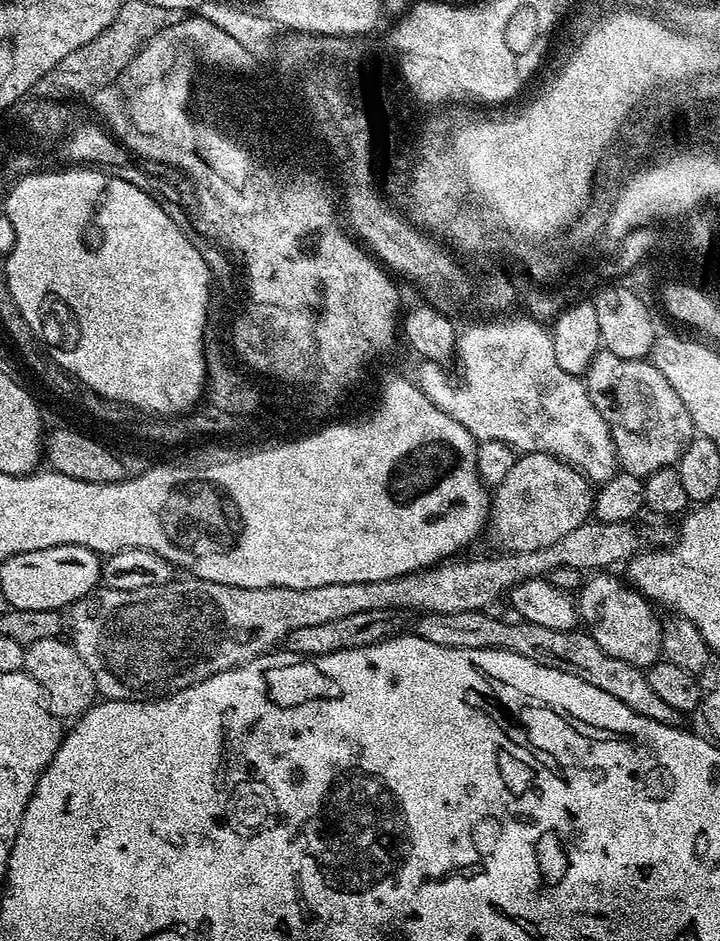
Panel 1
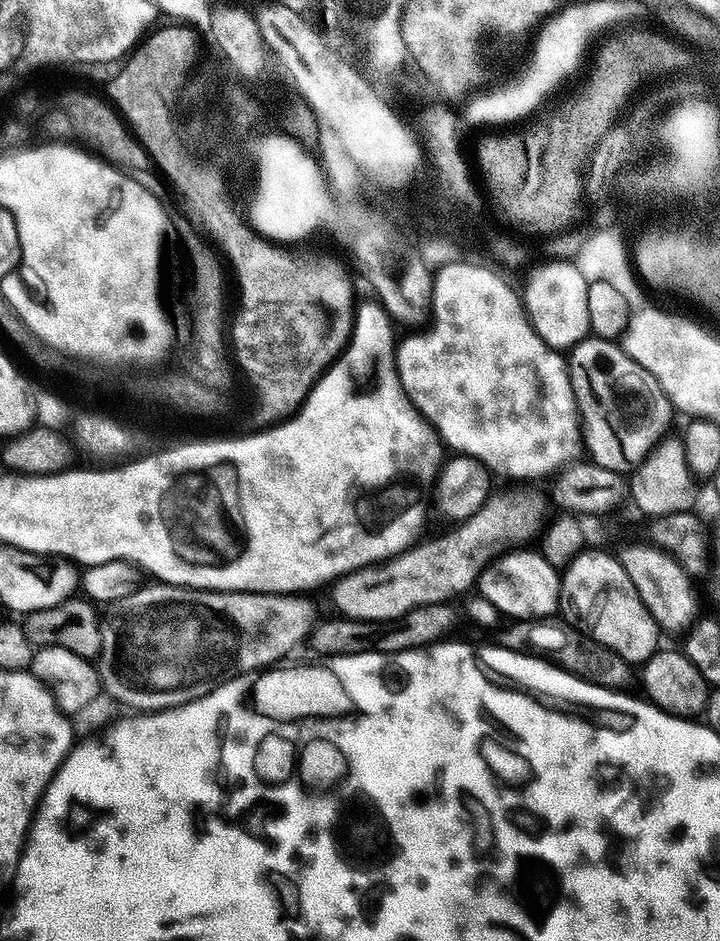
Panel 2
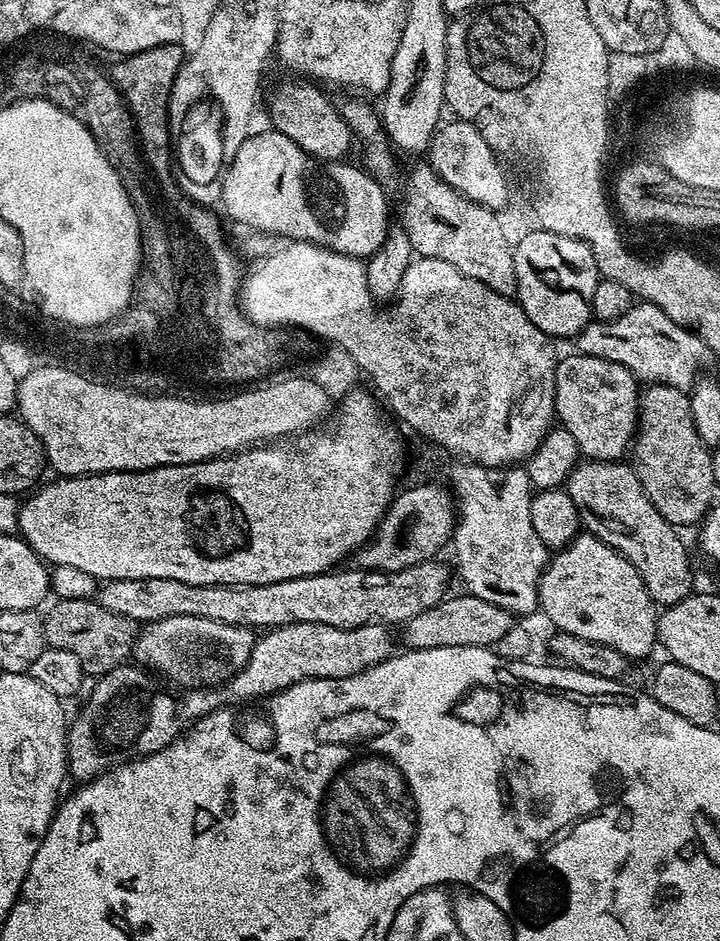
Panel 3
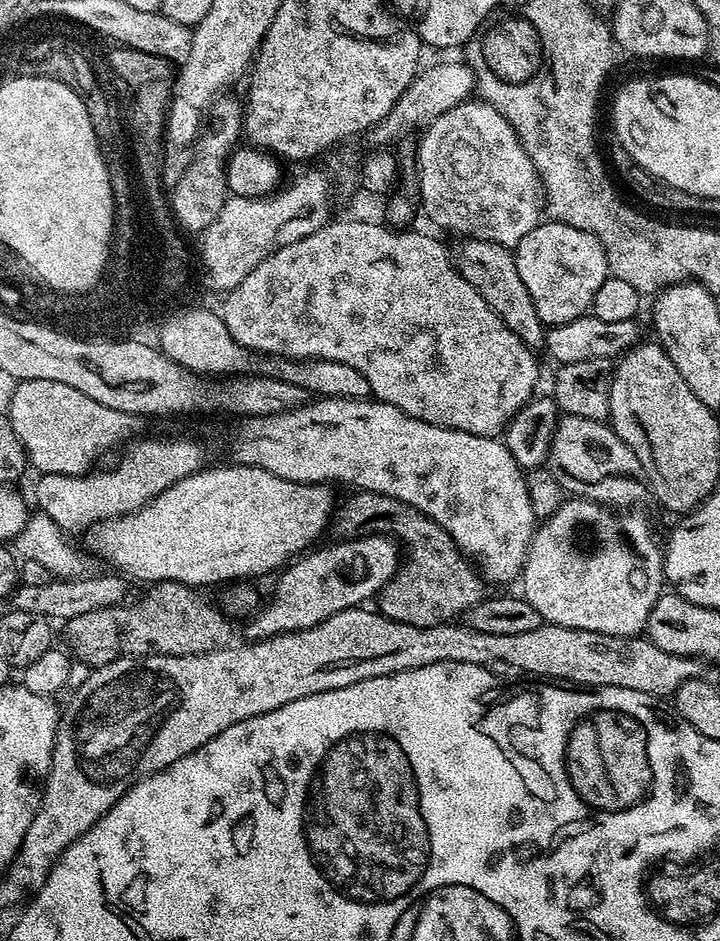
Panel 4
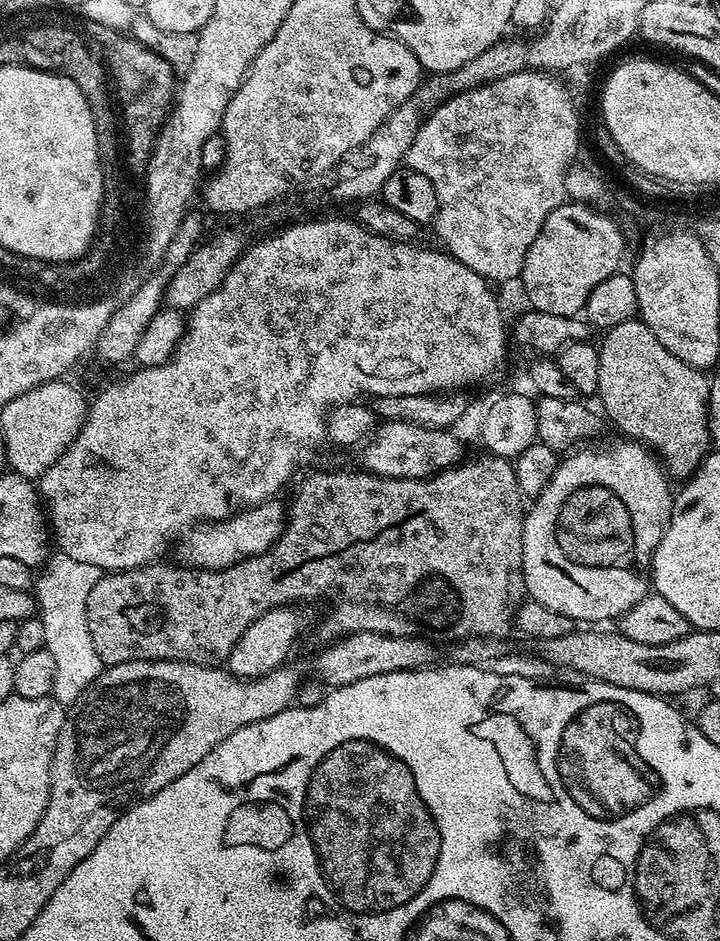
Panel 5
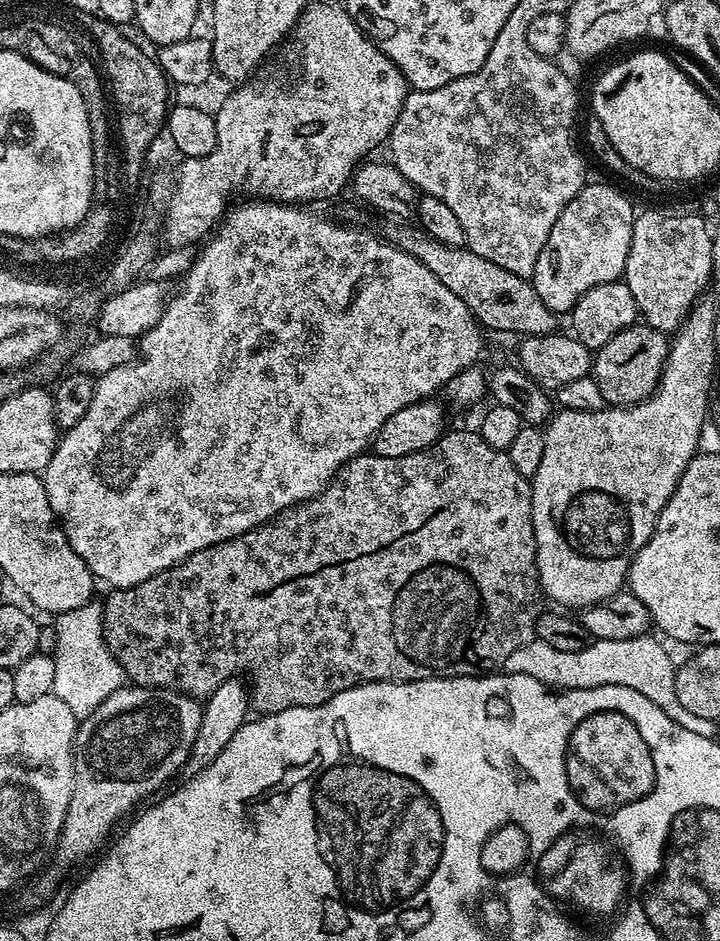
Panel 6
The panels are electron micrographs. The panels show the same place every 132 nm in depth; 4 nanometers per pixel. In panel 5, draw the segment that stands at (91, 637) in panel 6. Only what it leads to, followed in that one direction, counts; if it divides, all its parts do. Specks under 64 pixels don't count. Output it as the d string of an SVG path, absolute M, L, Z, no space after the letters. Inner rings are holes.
M61 552L53 553L42 571L35 579L34 595L38 618L44 627L44 647L54 657L52 696L59 704L70 706L102 671L98 650L94 650L94 638L90 638L90 626L86 622L86 598L90 598L95 583L104 573L98 566L78 562Z

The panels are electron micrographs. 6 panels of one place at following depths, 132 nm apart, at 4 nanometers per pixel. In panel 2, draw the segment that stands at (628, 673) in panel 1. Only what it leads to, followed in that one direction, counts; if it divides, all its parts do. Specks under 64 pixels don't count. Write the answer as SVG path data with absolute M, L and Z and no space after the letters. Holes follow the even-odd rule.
M524 622L519 625L517 632L504 632L500 636L499 643L505 648L523 649L523 644L529 644L535 655L553 663L564 672L574 674L578 679L591 684L597 684L603 688L627 689L628 671L630 665L623 660L614 650L594 642L591 636L577 632L571 626L565 626L557 622Z

